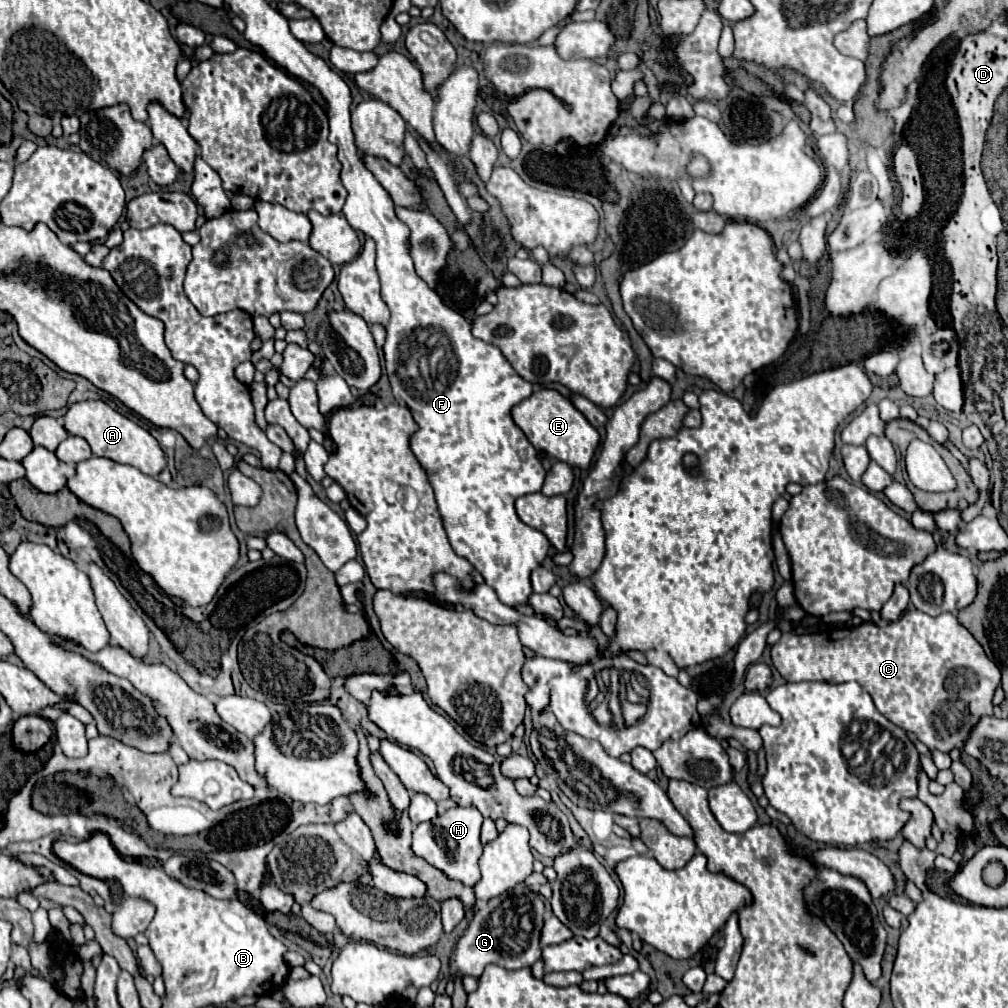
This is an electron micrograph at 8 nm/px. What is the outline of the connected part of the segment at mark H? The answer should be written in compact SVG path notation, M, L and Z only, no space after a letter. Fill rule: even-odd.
M456 805L444 813L438 813L434 819L426 823L418 823L418 827L412 831L412 851L416 857L424 859L438 871L446 873L450 879L462 881L464 885L472 887L480 879L480 869L478 869L478 857L482 851L480 825L482 825L482 815L476 807ZM432 851L436 851L434 861L432 861ZM444 851L448 853L444 855Z

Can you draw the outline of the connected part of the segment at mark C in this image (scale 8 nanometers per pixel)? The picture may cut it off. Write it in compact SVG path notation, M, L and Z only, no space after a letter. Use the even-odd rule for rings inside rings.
M918 609L914 611L906 611L898 621L888 623L888 625L870 625L870 623L862 623L858 627L840 627L834 631L826 631L826 633L816 633L816 635L794 635L794 633L782 633L780 641L772 647L772 663L778 669L778 673L786 679L786 681L824 681L824 683L846 683L846 681L858 681L872 697L876 709L890 719L894 725L902 727L904 731L912 731L918 735L918 739L928 747L928 749L940 749L944 753L948 753L950 749L962 749L966 737L970 735L970 729L978 723L978 719L982 715L992 715L992 695L994 689L1000 685L1000 669L986 657L984 649L978 645L978 641L974 641L972 633L968 629L964 629L956 617L952 613L942 613L938 617L932 617L928 613L922 613Z

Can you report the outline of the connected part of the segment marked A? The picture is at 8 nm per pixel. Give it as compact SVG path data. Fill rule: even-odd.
M80 401L80 403L70 405L68 413L64 415L64 427L68 433L84 437L90 443L92 453L98 457L106 457L106 459L112 459L124 465L132 465L152 477L158 475L166 467L164 451L160 449L158 441L146 429L142 429L128 417L120 415L118 411L114 411L104 401Z

